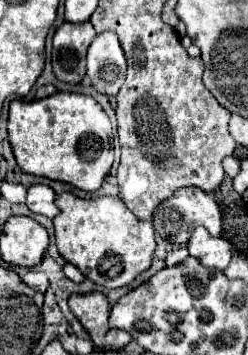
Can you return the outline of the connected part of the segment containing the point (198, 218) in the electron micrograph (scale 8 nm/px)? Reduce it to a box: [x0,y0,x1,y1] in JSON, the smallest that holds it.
[152,186,222,244]

